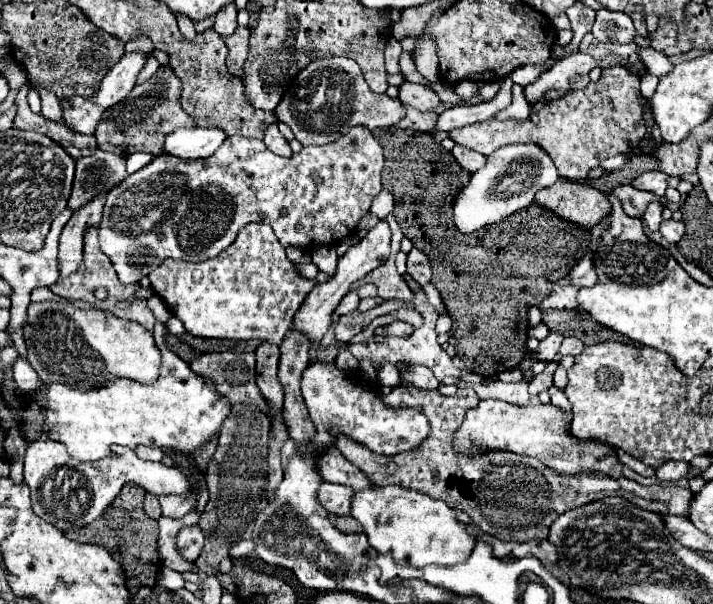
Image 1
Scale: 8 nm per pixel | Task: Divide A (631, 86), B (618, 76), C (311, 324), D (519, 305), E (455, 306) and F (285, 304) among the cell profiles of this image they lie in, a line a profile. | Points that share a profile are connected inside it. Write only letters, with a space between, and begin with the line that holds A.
A B
C
D E
F

